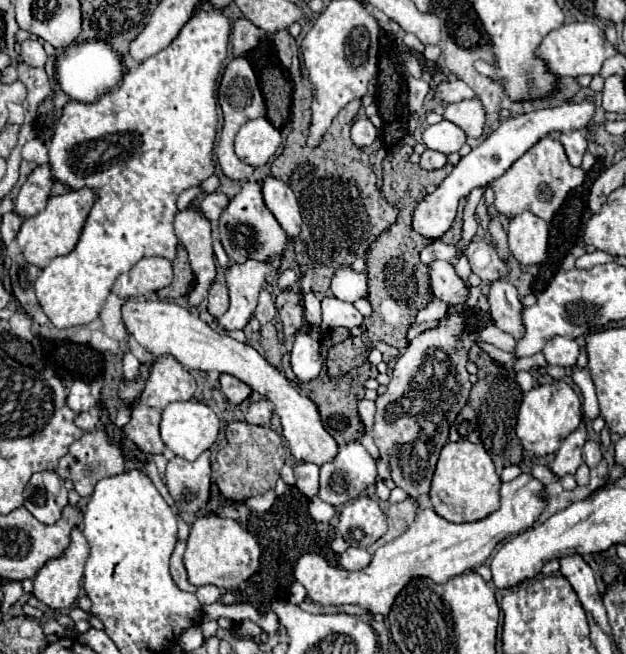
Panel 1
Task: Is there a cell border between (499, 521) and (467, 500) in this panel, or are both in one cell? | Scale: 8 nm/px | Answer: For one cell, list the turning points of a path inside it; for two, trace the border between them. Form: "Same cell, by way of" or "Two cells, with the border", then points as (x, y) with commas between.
Two cells, with the border (448, 520), (454, 524), (463, 524), (483, 520), (486, 516), (490, 516), (491, 513), (497, 512), (500, 505), (501, 489)

